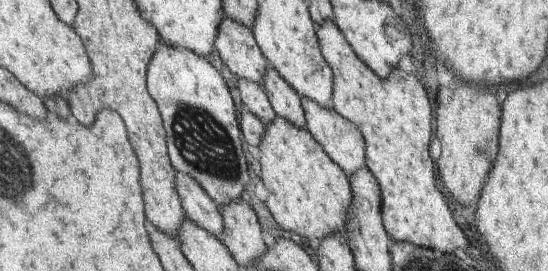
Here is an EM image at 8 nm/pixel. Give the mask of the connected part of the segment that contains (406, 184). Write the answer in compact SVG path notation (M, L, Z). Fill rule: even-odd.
M327 19L317 26L319 42L323 56L334 70L334 104L333 108L354 122L361 129L366 140L366 164L374 172L383 194L384 225L392 240L413 243L419 247L452 253L457 248L465 248L463 230L455 222L455 216L449 208L445 192L437 184L435 162L431 158L431 138L433 138L433 110L423 82L417 80L414 73L396 68L387 78L380 77L367 66L351 46L343 31L334 19Z

